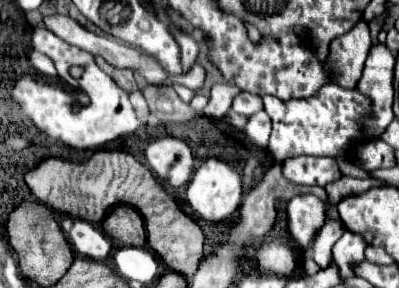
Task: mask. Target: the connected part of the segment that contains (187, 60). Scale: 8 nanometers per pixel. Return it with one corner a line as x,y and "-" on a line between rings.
170,24
172,32
174,32
174,38
182,50
180,58
182,58
182,68
184,70
190,70
190,66
194,64
196,60
196,54
198,54
198,42
194,40
194,36
190,36
188,32
182,32
176,24

